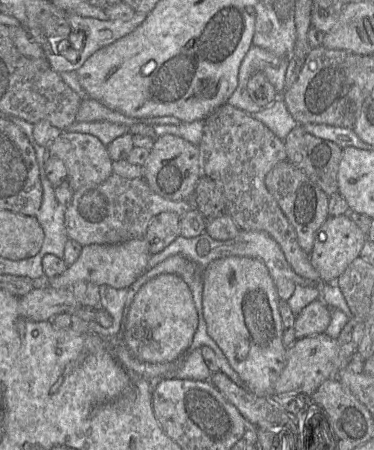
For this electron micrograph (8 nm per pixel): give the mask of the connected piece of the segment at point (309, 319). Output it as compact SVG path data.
M321 299L314 300L295 317L296 340L325 333L330 320L329 307Z

